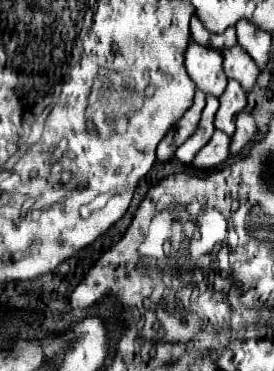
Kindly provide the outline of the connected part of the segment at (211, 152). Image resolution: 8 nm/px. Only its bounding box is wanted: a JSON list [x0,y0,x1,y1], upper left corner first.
[193,131,229,171]

